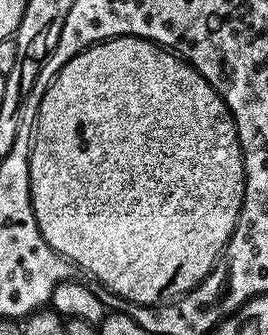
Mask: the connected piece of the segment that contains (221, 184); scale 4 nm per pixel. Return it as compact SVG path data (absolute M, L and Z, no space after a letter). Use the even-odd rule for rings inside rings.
M111 37L108 41L90 45L88 49L81 50L77 56L69 59L69 63L65 63L65 67L61 67L59 74L52 79L51 86L40 96L39 110L35 116L35 136L31 139L29 183L31 184L31 206L33 207L33 215L37 219L37 227L45 239L45 243L49 243L49 247L53 251L57 251L59 256L70 262L72 266L78 267L80 265L85 272L92 273L109 292L116 293L123 300L123 303L159 307L164 303L171 303L176 299L183 299L179 297L185 296L184 298L186 298L188 295L194 294L195 290L210 278L213 270L218 266L215 264L218 263L219 257L221 261L221 254L226 250L230 242L235 225L239 222L239 212L243 206L243 192L245 191L243 149L239 146L239 133L235 130L235 121L231 118L227 104L223 102L219 92L193 66L187 64L182 57L176 55L172 50L158 46L154 41L146 41L144 37Z

